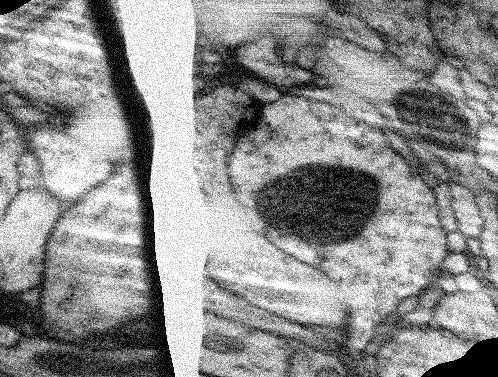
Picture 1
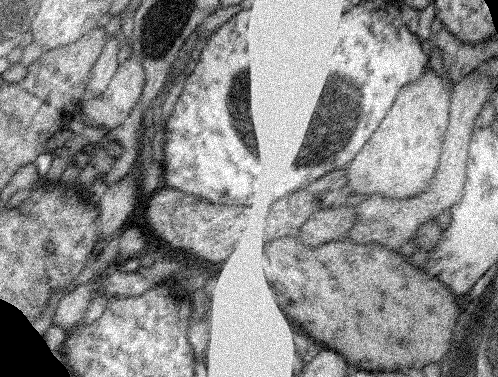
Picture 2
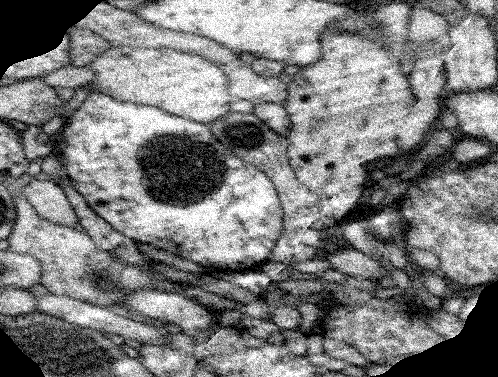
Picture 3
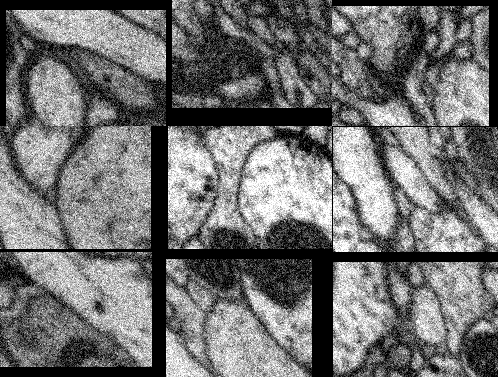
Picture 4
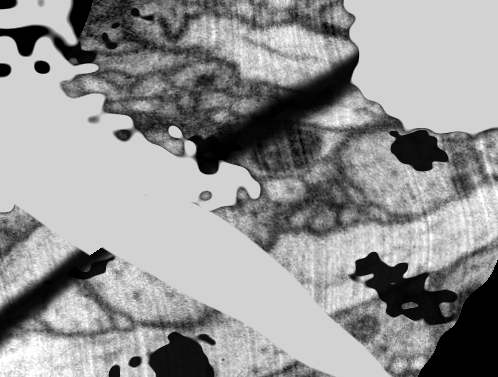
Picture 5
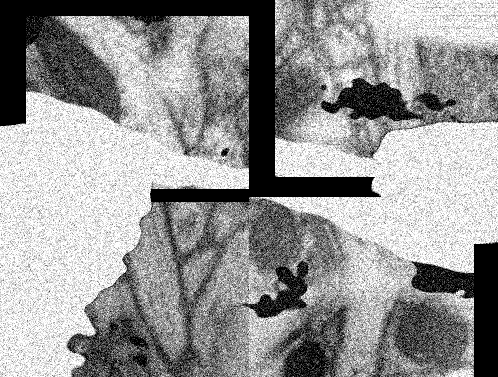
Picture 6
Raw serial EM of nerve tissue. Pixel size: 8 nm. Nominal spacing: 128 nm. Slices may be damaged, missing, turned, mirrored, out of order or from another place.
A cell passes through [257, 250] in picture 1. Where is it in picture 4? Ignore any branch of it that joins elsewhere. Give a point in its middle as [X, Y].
[262, 374]

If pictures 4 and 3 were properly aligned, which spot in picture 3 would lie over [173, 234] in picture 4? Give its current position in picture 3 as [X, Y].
[301, 113]

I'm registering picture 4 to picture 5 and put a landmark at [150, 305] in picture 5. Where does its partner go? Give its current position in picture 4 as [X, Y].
[86, 205]

